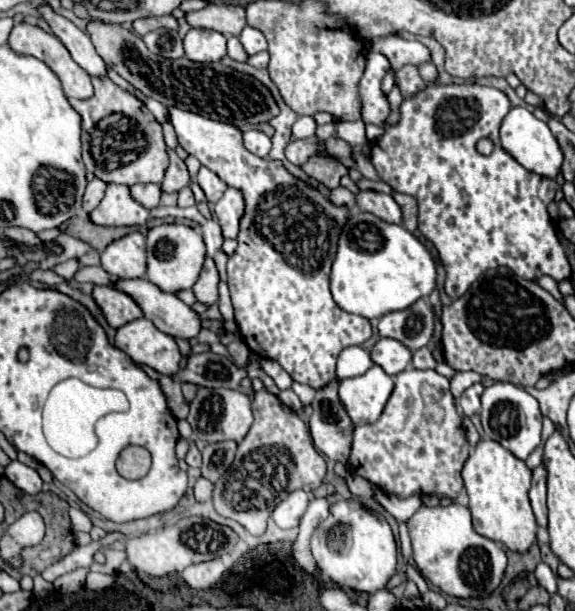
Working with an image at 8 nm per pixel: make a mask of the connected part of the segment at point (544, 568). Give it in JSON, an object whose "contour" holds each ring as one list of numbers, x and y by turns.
{"contour":[[540,562,534,573,539,585,544,587,549,594,558,592,556,575,546,563]]}

